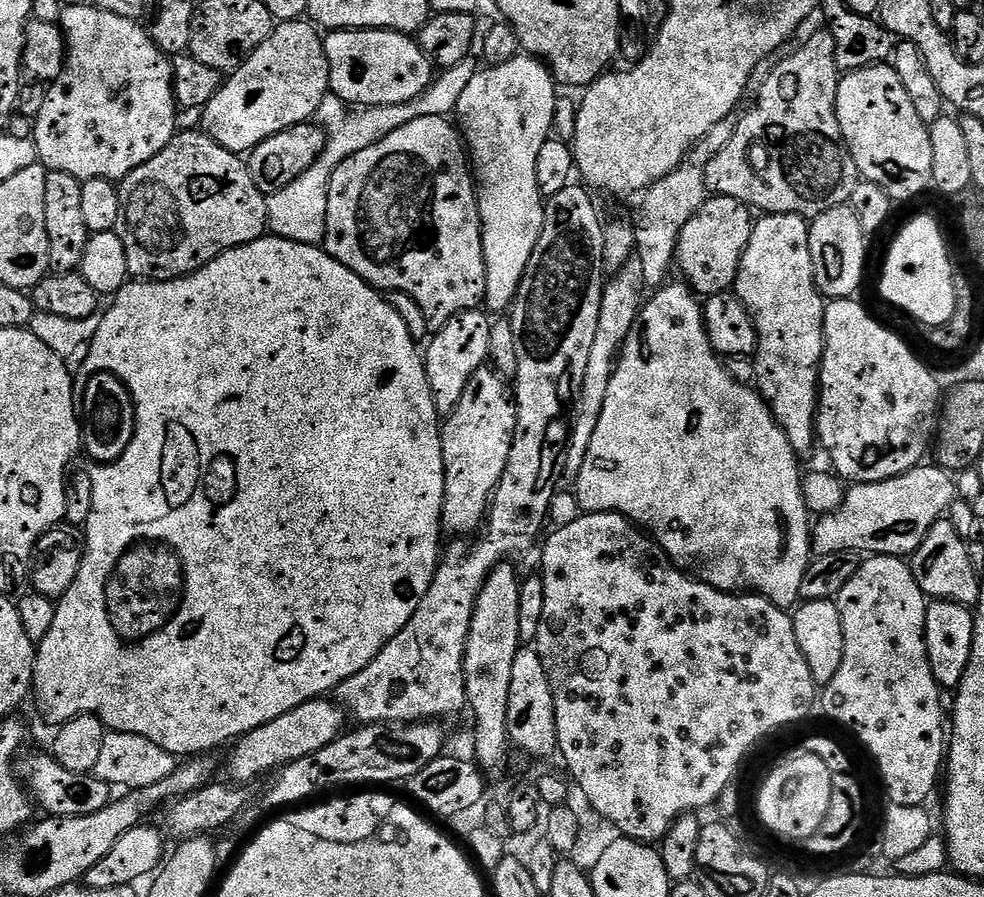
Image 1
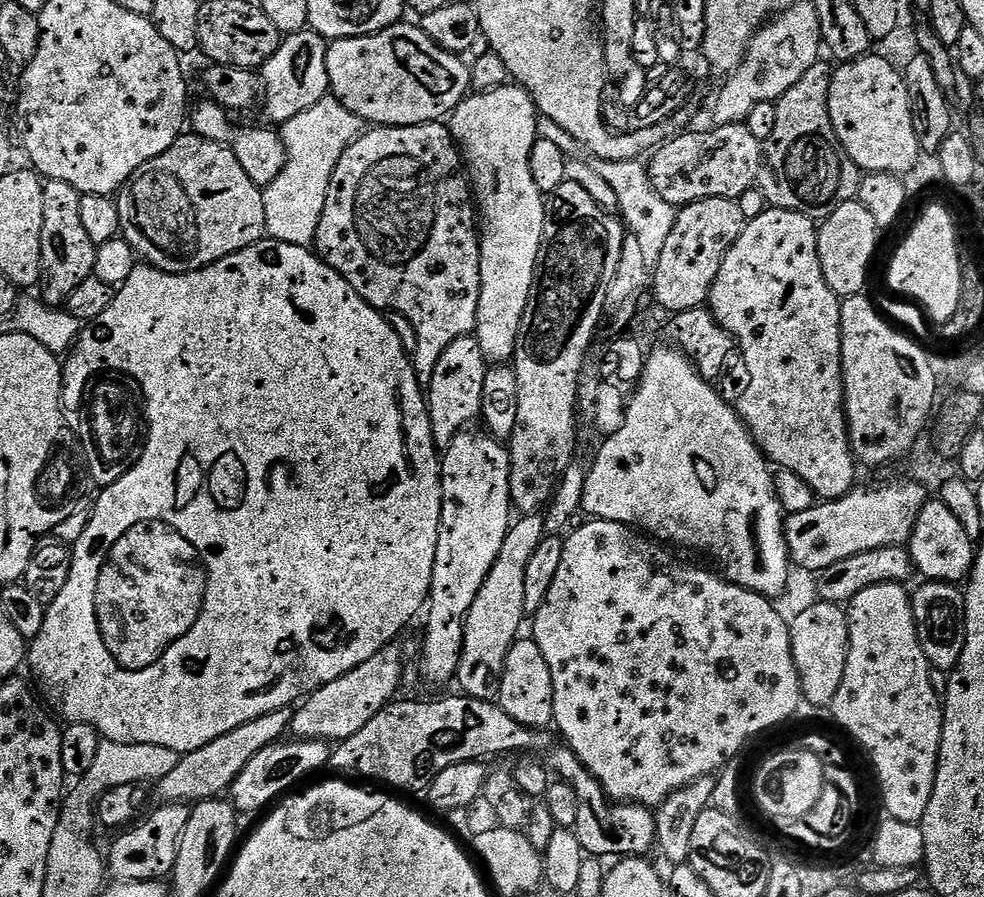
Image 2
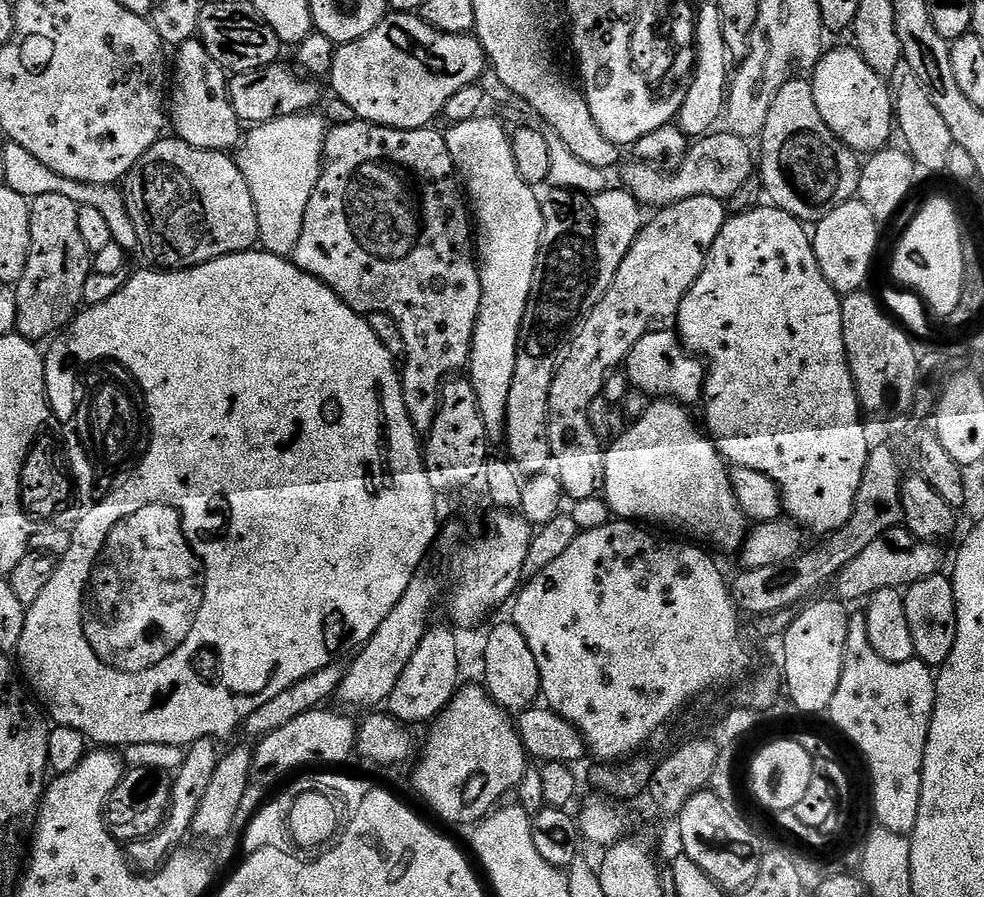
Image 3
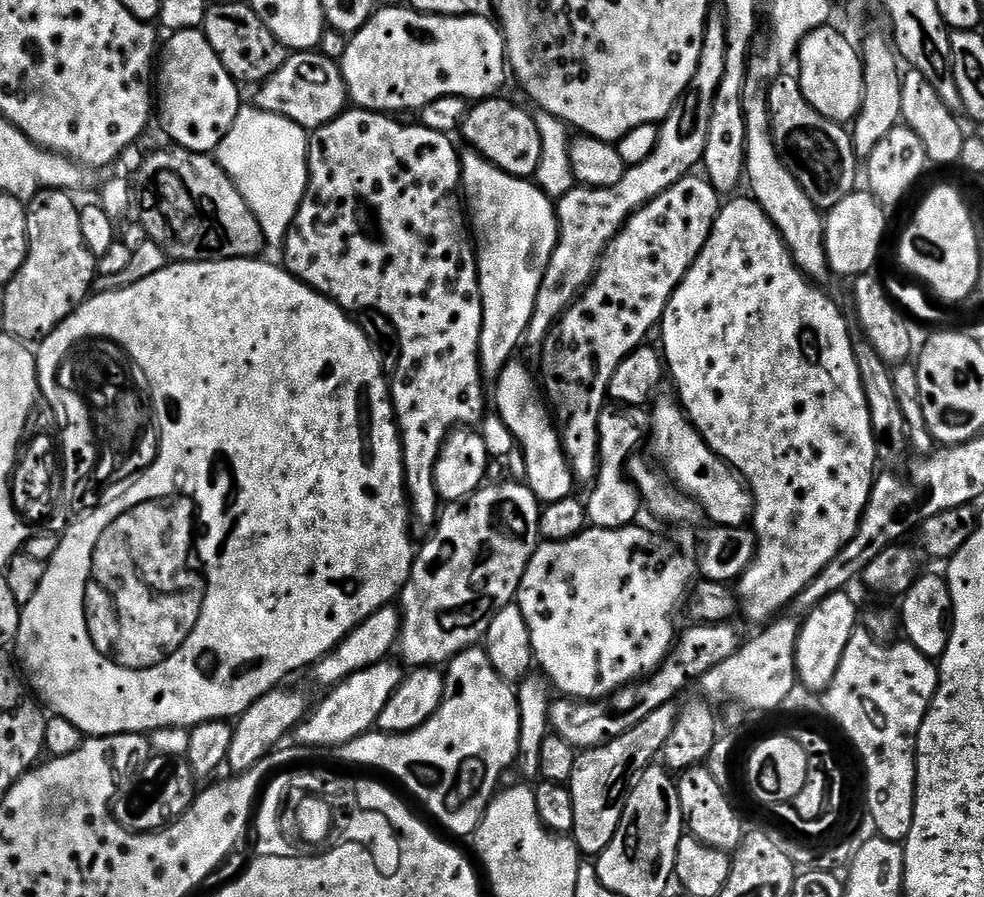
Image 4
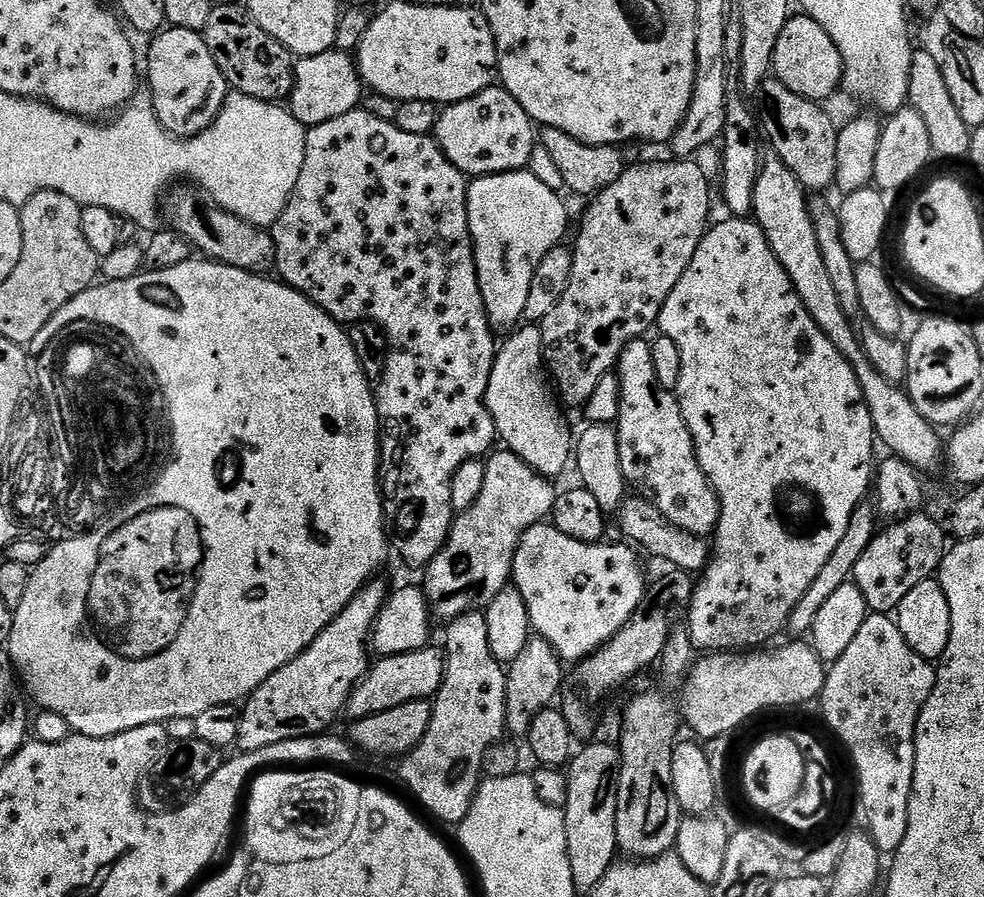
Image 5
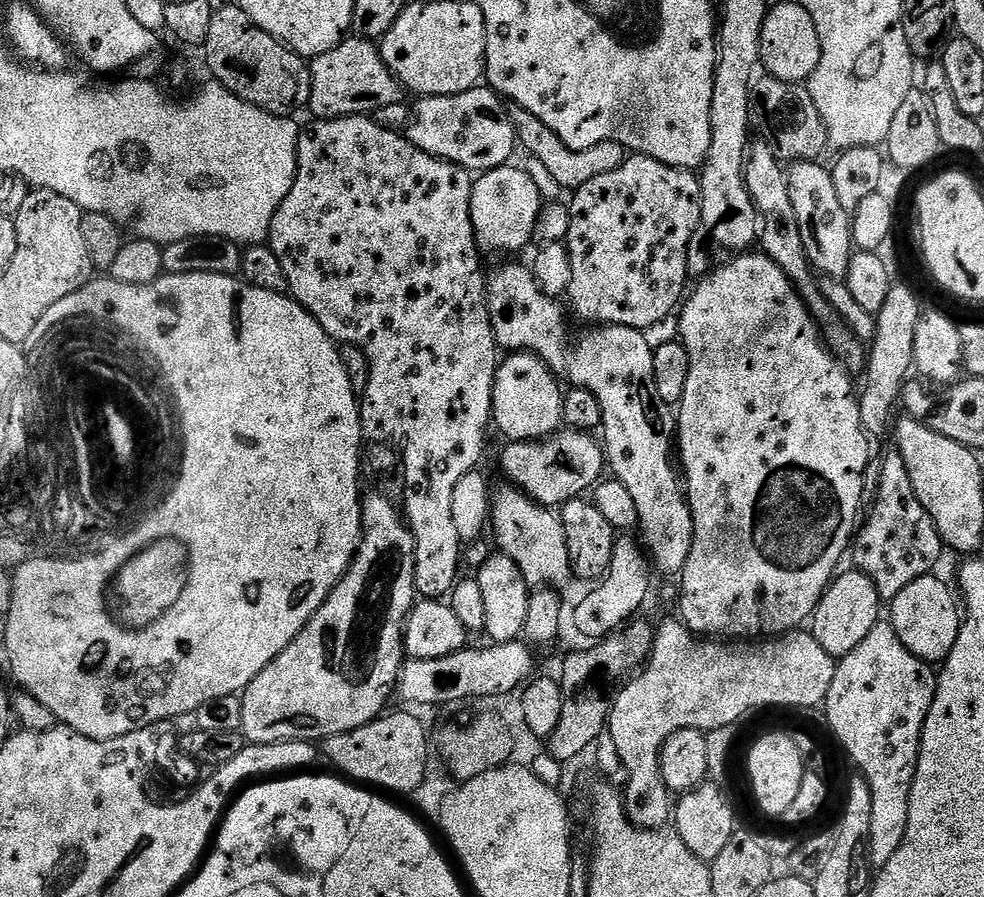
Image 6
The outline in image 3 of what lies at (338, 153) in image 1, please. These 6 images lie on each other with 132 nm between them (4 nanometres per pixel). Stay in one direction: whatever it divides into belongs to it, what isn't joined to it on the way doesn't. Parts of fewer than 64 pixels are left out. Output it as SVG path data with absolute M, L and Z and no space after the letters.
M301 114L298 116L278 116L265 124L257 124L252 132L243 137L239 145L238 163L246 182L250 186L250 194L254 198L254 210L258 214L258 230L260 231L259 247L276 256L291 257L298 246L298 238L302 235L302 222L306 218L306 206L310 202L310 194L314 194L314 186L318 186L320 169L324 162L324 137L326 123L317 114Z

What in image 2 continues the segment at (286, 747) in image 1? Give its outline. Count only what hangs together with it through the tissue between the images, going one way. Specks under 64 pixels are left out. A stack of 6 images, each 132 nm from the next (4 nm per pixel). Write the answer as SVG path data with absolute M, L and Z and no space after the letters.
M392 647L381 648L342 678L311 693L292 712L291 735L303 740L339 742L358 734L358 730L362 730L362 726L366 726L366 722L370 722L370 718L374 718L374 714L382 711L397 695L396 687L400 684L400 652Z

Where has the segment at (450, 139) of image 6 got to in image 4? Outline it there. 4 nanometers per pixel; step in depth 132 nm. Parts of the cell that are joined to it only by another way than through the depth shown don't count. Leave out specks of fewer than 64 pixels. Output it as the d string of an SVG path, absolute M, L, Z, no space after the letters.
M489 98L473 103L469 107L462 137L467 147L479 156L485 156L494 166L506 174L521 178L535 177L538 158L542 158L542 138L538 134L538 120L524 108L501 98Z

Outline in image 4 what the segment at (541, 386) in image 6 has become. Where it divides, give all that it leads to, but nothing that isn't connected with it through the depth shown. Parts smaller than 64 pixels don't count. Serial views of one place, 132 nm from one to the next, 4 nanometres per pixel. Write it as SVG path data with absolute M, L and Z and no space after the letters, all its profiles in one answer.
M513 360L502 369L494 384L495 411L507 429L514 434L520 454L524 456L524 480L528 488L542 504L553 504L573 495L576 488L575 476L561 444L559 427L543 396L537 377L535 380L531 370L524 363Z

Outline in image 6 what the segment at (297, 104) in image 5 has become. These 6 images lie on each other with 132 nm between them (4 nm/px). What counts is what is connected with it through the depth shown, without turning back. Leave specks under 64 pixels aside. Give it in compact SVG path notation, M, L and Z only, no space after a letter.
M346 38L334 50L315 57L310 64L312 70L312 89L308 99L308 108L316 120L337 120L339 116L358 116L375 114L382 106L401 103L402 85L394 73L388 69L380 56L380 49L371 40Z

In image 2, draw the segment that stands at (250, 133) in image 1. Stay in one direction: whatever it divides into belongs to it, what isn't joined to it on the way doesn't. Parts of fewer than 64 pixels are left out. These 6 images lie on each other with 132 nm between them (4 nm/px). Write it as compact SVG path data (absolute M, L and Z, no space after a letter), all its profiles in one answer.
M305 30L285 35L273 56L264 61L262 73L264 72L264 80L272 91L268 100L272 103L272 116L277 122L289 120L329 95L327 57L328 44L324 37L317 32Z

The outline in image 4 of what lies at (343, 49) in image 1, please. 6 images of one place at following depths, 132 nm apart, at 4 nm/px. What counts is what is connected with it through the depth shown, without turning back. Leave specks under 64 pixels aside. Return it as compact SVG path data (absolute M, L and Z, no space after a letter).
M411 6L373 11L371 20L351 33L346 54L338 62L351 103L360 110L400 114L396 112L415 113L434 102L434 98L460 96L469 102L479 102L495 97L504 79L509 79L510 69L504 50L504 34L499 23L492 18L487 20L486 17L484 14L435 16L417 12Z

